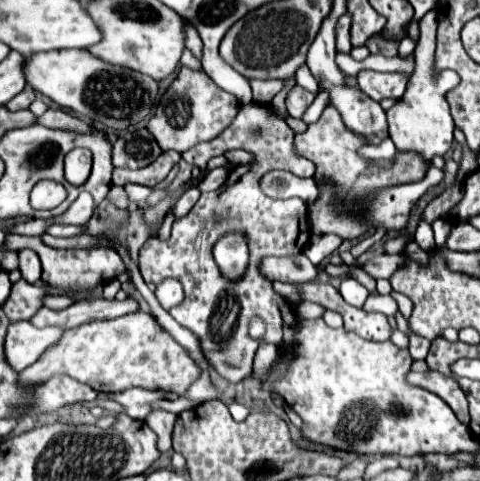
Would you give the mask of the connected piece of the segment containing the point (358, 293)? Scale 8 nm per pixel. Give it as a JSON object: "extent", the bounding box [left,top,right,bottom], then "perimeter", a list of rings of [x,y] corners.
{"extent":[339,277,369,309],"perimeter":[[[345,277],[345,279],[341,281],[341,285],[339,285],[339,291],[341,291],[343,299],[345,299],[349,305],[359,307],[359,309],[363,307],[365,299],[369,297],[369,291],[367,291],[357,279],[353,279],[353,277]]]}

